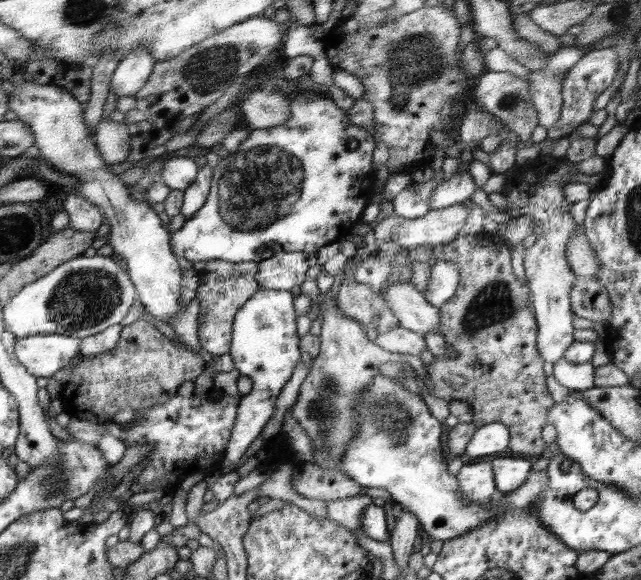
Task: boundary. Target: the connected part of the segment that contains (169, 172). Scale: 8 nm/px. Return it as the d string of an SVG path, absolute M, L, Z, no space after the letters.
M167 157L160 170L161 180L171 190L186 190L196 178L198 164L193 158Z

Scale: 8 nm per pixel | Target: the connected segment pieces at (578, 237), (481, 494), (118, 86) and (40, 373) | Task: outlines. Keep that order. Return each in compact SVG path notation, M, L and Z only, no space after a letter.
M579 226L579 233L575 234L570 242L567 242L566 258L576 276L596 277L601 269L601 264L597 254L586 240L583 230L584 227Z
M489 462L464 463L458 474L463 495L471 503L490 501L497 491Z
M143 46L127 54L118 64L110 80L109 91L117 97L134 97L148 83L155 71L154 57Z
M37 334L16 339L14 356L36 378L50 378L80 356L81 338L63 334Z

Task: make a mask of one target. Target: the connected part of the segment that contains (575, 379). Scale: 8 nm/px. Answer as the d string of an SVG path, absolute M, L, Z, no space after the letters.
M566 360L553 364L552 376L569 390L584 390L594 387L595 367L591 362L576 364Z

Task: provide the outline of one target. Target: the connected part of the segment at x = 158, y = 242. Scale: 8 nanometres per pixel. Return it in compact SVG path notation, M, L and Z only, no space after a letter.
M26 81L8 96L8 110L19 117L20 122L28 123L35 146L40 150L40 159L58 172L65 172L80 178L75 187L70 187L86 197L88 202L98 206L104 215L104 223L110 226L110 246L114 254L120 254L126 261L128 274L135 284L138 299L160 322L167 322L180 312L180 282L182 272L177 256L170 250L170 232L162 226L162 220L156 216L158 212L150 210L144 202L130 200L125 182L119 175L110 173L107 162L96 147L94 134L90 133L82 102L70 92L51 84L42 85L34 81Z

